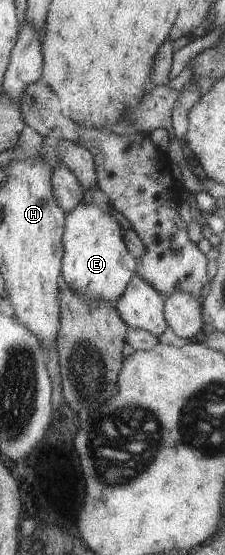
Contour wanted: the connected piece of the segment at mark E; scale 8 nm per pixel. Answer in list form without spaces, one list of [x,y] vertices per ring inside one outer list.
[[[110,201],[104,205],[95,205],[92,202],[90,205],[79,204],[71,213],[66,214],[63,282],[76,290],[87,302],[107,300],[117,303],[132,283],[133,276],[138,273],[139,261],[128,248],[121,225],[107,211],[109,206],[114,209]]]

